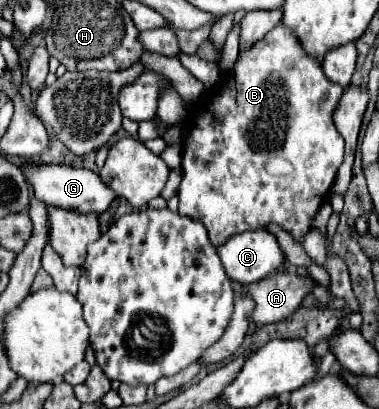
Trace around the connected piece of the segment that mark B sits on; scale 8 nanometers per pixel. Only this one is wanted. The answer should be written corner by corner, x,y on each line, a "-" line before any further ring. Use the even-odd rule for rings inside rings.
282,23
276,25
276,29
272,29
260,41
256,41
256,45
252,45
252,49
240,51
234,67
222,77
222,81
218,83
214,93
208,91
200,99
200,103
196,103
196,111
194,111
194,105
190,105
188,119
184,119
184,123
182,123
184,131
186,131
186,139
182,145
182,183
178,189
178,199
180,199
178,211
182,215
188,215
188,217
202,221
204,227
208,229
210,241
216,247
220,245
218,241
224,243
234,233
248,231
248,229
260,229
260,227
266,227
268,223
278,223
280,227
290,231
298,243
302,243
302,237
310,231
310,219
316,213
316,209
322,205
324,195
330,191
330,185
334,183
336,171
338,171
342,157
344,157
344,139
340,137
340,133
336,131
336,127
332,123
332,113
334,113
340,97
342,97
342,87
326,79
320,61
304,51
298,37
286,25
282,25

